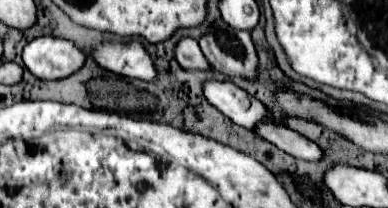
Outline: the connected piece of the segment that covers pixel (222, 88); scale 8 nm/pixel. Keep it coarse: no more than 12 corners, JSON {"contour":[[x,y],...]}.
{"contour":[[205,80],[203,96],[245,128],[271,118],[231,80]]}

